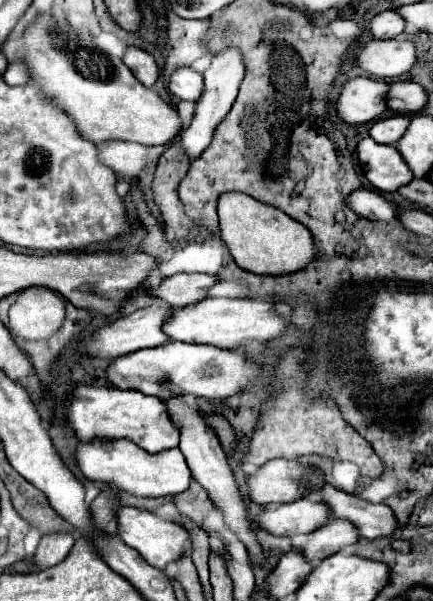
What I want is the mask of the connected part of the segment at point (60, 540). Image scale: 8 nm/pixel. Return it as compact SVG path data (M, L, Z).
M54 533L54 535L44 535L40 539L40 545L34 553L34 565L38 569L48 569L66 559L74 545L74 537L68 533Z

